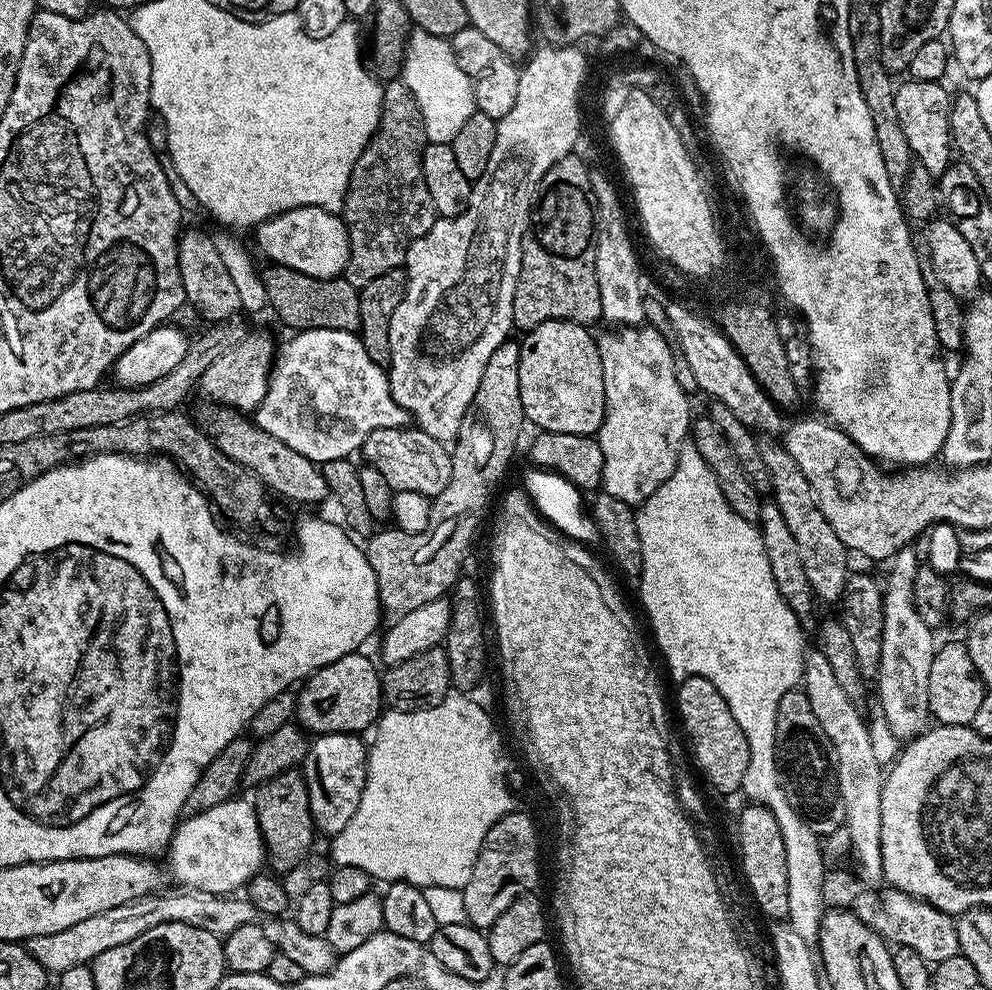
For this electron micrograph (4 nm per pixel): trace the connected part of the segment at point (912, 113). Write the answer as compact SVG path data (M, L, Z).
M911 78L905 79L905 84L902 83L896 89L896 97L894 98L894 110L898 110L898 122L902 126L902 134L906 134L906 142L910 142L910 150L914 157L915 163L926 166L926 170L930 170L932 177L939 178L939 176L948 169L948 165L954 156L954 149L952 147L952 135L950 134L950 118L948 117L948 109L950 107L950 95L940 82L922 82L921 80L913 80Z

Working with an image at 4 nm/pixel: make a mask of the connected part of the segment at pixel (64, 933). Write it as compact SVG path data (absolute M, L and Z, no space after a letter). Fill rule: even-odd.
M164 890L150 892L147 896L131 900L122 906L114 906L114 910L102 910L102 914L90 914L90 918L70 926L70 930L58 930L58 934L35 936L33 940L27 941L28 953L49 974L59 974L62 970L70 970L70 966L91 965L98 954L106 950L114 950L114 946L122 946L122 942L131 942L133 938L138 938L138 934L146 934L146 930L154 930L154 926L162 926L170 922L186 922L188 926L210 930L210 934L223 938L234 934L238 926L253 923L258 916L255 906L247 898L241 898L236 894L219 896L213 892L176 891L180 892L172 892L169 896Z

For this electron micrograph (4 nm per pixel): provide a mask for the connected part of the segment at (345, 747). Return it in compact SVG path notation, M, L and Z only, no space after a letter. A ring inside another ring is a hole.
M325 732L317 735L308 745L308 753L302 765L306 790L310 794L310 814L317 833L325 832L328 838L346 830L346 822L354 818L354 810L358 810L358 802L362 802L362 790L368 777L369 745L363 744L359 735L350 732Z

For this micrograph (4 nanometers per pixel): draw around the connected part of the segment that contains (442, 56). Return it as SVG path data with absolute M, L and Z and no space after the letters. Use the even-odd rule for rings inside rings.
M413 31L405 50L402 79L418 102L427 143L451 144L458 130L462 130L466 120L476 111L473 84L462 74L451 43L442 36Z

